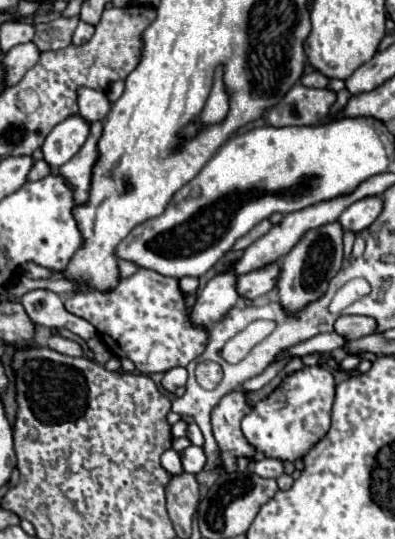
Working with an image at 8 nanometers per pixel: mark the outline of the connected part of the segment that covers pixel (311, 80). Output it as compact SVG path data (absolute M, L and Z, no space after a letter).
M309 72L309 74L305 74L305 76L301 78L301 82L303 82L305 86L309 86L309 88L327 88L329 82L331 82L331 78L327 78L327 76L321 74L321 72Z

